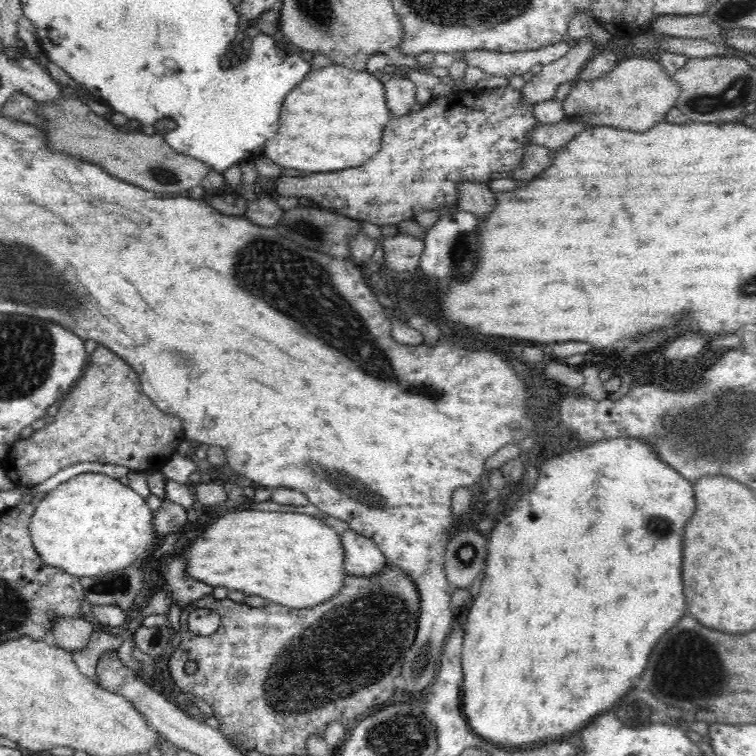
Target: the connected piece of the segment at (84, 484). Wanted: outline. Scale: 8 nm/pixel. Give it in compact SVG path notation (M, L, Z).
M81 473L37 499L30 533L36 553L48 566L78 579L128 569L155 544L154 512L129 486L102 473Z

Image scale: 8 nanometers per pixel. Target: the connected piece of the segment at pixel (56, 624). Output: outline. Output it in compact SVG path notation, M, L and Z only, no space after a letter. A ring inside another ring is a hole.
M81 617L56 618L52 622L51 643L66 652L82 652L92 636L93 624Z

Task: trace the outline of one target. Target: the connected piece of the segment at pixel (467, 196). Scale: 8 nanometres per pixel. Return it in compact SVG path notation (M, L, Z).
M462 182L458 186L457 210L464 210L475 215L479 220L486 220L488 214L496 208L496 198L484 184L474 182Z

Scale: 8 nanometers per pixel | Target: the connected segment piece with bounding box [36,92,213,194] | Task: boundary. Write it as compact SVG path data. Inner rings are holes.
M65 92L56 102L48 104L40 102L36 106L36 113L44 117L44 126L40 126L46 136L48 148L58 152L68 152L80 156L84 160L96 162L98 166L106 168L112 176L132 182L144 190L172 194L186 193L190 188L200 187L200 183L213 170L204 162L196 158L176 152L164 138L148 135L142 131L138 134L138 142L134 144L134 134L122 134L118 126L114 125L108 116L98 116L80 98L73 98Z

